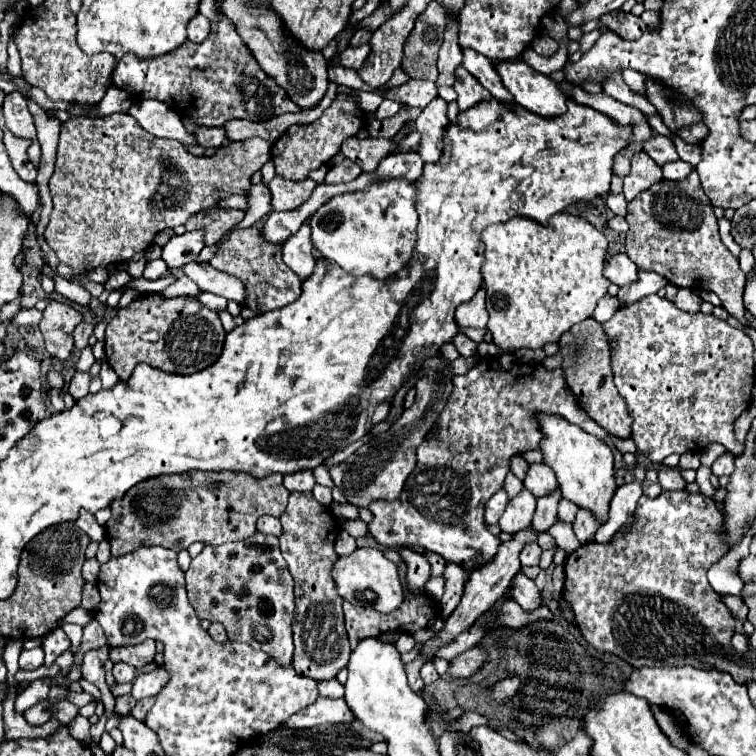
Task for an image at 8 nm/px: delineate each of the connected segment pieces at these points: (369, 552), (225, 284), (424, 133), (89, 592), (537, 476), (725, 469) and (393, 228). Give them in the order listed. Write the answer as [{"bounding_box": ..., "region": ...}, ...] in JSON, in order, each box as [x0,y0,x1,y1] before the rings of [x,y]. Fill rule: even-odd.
[{"bounding_box":[333,548,403,612],"region":[[[357,548],[349,556],[339,556],[333,564],[333,582],[337,586],[337,594],[341,594],[341,598],[351,602],[353,606],[391,612],[403,602],[397,566],[389,562],[377,548]]]},{"bounding_box":[183,262,247,306],"region":[[[189,262],[183,270],[201,290],[211,292],[211,294],[219,294],[227,300],[233,300],[233,302],[241,304],[241,306],[245,304],[247,290],[245,290],[245,284],[239,278],[235,278],[231,274],[225,274],[225,272],[219,272],[213,266],[209,266],[207,262],[205,264]]]},{"bounding_box":[415,98,449,162],"region":[[[441,98],[431,100],[423,108],[423,112],[415,120],[415,124],[417,124],[417,130],[421,132],[419,156],[425,162],[437,162],[437,158],[441,158],[441,150],[443,150],[441,138],[445,134],[445,126],[449,124],[447,104]]]},{"bounding_box":[81,584,99,610],"region":[[[85,584],[83,586],[83,600],[81,606],[87,610],[93,610],[99,604],[99,590],[95,584]]]},{"bounding_box":[525,464,557,498],"region":[[[531,464],[529,472],[527,472],[527,478],[525,478],[525,488],[541,498],[553,490],[557,490],[557,478],[553,474],[553,470],[547,466],[547,464]]]},{"bounding_box":[713,452,733,476],"region":[[[725,452],[723,456],[719,456],[715,462],[713,462],[713,474],[715,476],[729,476],[729,474],[733,474],[733,454],[729,454],[729,452]]]},{"bounding_box":[311,178,417,280],"region":[[[383,178],[365,190],[345,192],[325,202],[311,218],[313,246],[327,258],[337,262],[353,276],[373,276],[377,280],[391,278],[403,270],[417,242],[417,190],[415,182],[399,178]]]}]

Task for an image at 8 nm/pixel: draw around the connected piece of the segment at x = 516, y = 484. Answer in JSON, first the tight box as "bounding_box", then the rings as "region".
{"bounding_box":[503,472,523,498],"region":[[[509,472],[507,478],[505,478],[505,486],[503,486],[503,490],[507,492],[509,498],[515,498],[515,496],[523,490],[523,482],[521,482],[517,476],[513,476],[513,474]]]}

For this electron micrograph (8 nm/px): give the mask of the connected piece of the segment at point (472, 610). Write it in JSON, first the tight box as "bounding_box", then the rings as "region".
{"bounding_box":[423,528,537,654],"region":[[[527,528],[527,530],[519,532],[519,534],[515,534],[513,540],[501,544],[497,556],[489,562],[489,566],[485,564],[485,566],[481,566],[481,568],[475,568],[475,570],[471,572],[471,576],[469,576],[469,582],[467,582],[467,586],[465,586],[465,594],[463,594],[459,606],[457,606],[455,612],[445,620],[445,628],[439,632],[439,636],[437,636],[437,638],[431,638],[429,642],[423,644],[423,652],[435,654],[441,646],[453,642],[461,632],[469,630],[469,628],[473,626],[473,622],[475,622],[481,614],[485,614],[485,612],[503,596],[503,592],[507,590],[511,578],[513,578],[513,576],[519,572],[519,568],[521,568],[521,564],[519,564],[519,552],[521,552],[521,548],[523,548],[527,542],[535,542],[535,540],[537,540],[537,532],[533,532],[531,528]]]}

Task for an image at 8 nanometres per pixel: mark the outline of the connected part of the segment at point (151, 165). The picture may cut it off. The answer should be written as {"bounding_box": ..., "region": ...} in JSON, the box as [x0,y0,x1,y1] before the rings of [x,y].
{"bounding_box":[43,114,271,274],"region":[[[111,114],[97,120],[87,116],[71,118],[61,124],[55,172],[49,180],[53,212],[43,236],[57,252],[59,262],[71,266],[79,274],[87,274],[99,266],[105,268],[109,264],[129,262],[135,252],[143,252],[151,246],[157,232],[185,224],[189,216],[213,208],[231,194],[245,196],[251,188],[251,176],[261,170],[269,158],[271,144],[261,138],[229,142],[211,158],[195,158],[185,152],[181,142],[151,136],[129,114]]]}

